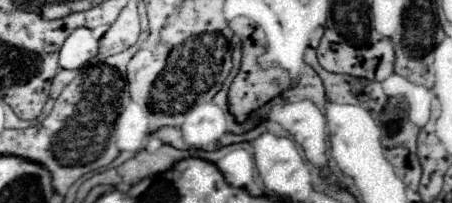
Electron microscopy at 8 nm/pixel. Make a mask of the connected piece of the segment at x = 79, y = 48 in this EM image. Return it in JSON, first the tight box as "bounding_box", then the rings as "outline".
{"bounding_box":[59,27,99,69],"outline":[[[79,27],[65,39],[59,53],[59,65],[63,69],[81,69],[97,55],[97,51],[99,41],[93,37],[93,33],[85,27]]]}

